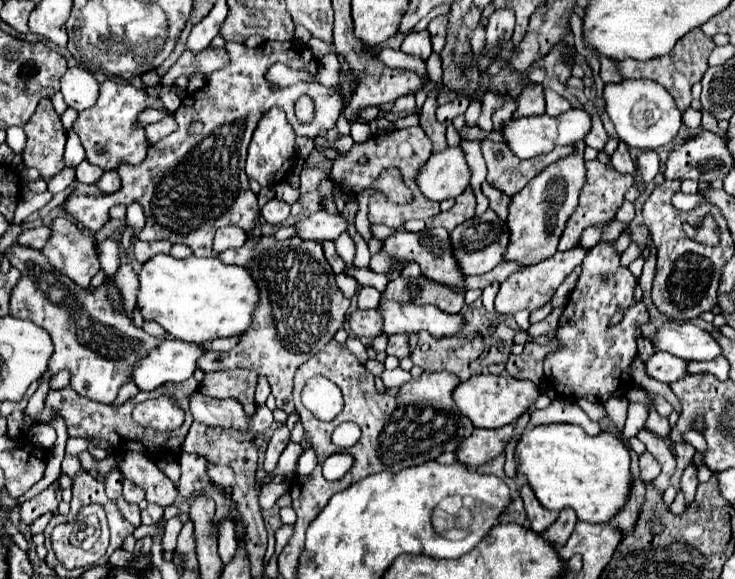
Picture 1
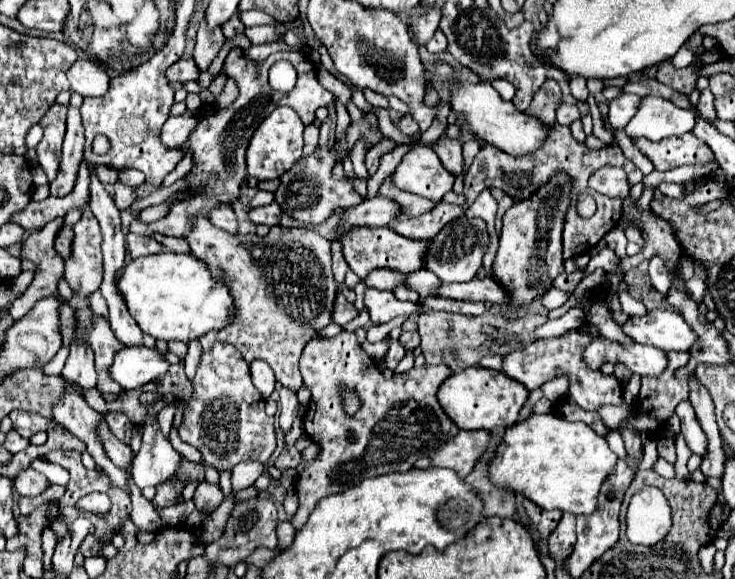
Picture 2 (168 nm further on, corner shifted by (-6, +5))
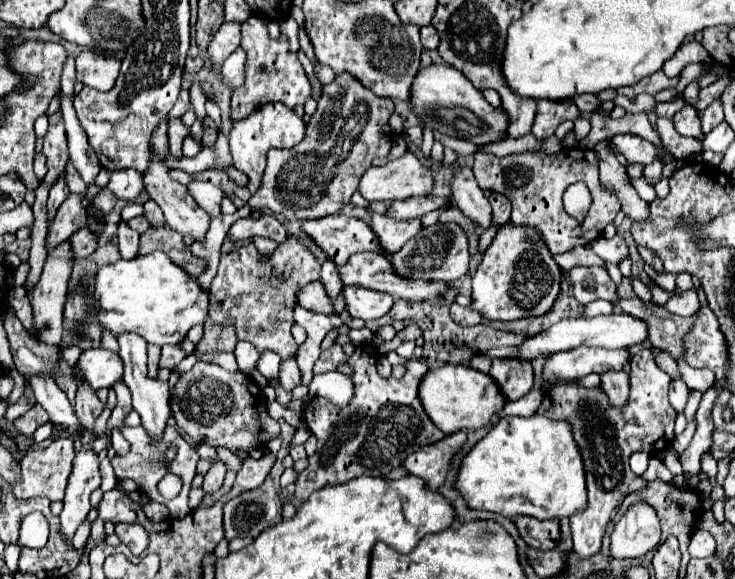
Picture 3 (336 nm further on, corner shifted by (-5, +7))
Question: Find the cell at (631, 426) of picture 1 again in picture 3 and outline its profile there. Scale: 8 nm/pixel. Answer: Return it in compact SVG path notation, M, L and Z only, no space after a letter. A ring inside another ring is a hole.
M638 451L638 453L632 453L634 457L630 457L630 467L632 467L632 471L636 473L636 475L642 475L644 471L646 471L646 467L648 467L648 453L644 453L644 451Z

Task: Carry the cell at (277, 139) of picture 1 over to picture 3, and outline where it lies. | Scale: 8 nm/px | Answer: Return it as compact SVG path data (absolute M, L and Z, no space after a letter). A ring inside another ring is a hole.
M266 103L258 113L254 113L248 119L242 119L238 123L232 123L230 131L230 153L234 159L234 167L240 169L250 177L248 189L254 193L262 181L262 173L266 167L266 153L268 149L284 149L284 147L294 147L304 139L306 125L304 121L286 105L282 103Z

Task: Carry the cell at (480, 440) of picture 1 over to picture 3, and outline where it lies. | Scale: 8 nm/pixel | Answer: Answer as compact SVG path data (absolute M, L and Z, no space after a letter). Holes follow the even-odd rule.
M458 431L444 437L438 443L424 445L418 453L404 461L404 467L408 469L410 475L422 477L430 485L430 489L436 491L446 481L452 457L464 447L466 439L468 439L466 431Z

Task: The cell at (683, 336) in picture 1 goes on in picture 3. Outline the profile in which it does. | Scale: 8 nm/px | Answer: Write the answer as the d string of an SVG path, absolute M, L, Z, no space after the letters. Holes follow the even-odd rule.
M620 313L620 315L608 315L608 317L592 317L592 319L564 319L536 335L532 335L530 339L526 339L526 343L520 345L520 359L532 361L534 357L540 357L544 353L554 355L566 349L574 349L580 345L598 345L604 349L620 349L620 347L632 347L632 345L642 345L644 341L648 341L648 323L628 315L628 313Z

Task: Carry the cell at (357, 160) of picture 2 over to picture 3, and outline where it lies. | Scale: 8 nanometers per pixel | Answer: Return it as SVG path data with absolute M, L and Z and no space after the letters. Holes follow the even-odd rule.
M406 151L402 157L388 162L384 166L374 166L368 169L358 185L358 191L366 201L394 201L394 199L408 199L416 195L430 195L434 189L434 173L430 165L420 161L412 151Z

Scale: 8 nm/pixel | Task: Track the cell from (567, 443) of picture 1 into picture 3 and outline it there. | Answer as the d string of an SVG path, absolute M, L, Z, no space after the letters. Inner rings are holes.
M538 413L532 417L500 419L490 429L490 433L480 443L476 443L472 451L464 457L456 487L472 509L486 509L486 511L500 513L504 517L530 515L544 521L554 517L570 517L578 511L584 511L588 505L586 471L584 471L580 447L574 439L572 425L568 421L554 421Z

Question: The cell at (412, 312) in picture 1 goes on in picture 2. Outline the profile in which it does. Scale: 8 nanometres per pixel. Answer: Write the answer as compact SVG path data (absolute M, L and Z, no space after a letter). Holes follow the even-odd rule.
M365 289L365 309L369 311L371 323L387 323L395 317L409 317L415 313L421 313L421 307L417 303L409 301L399 301L391 291L375 291L375 289Z

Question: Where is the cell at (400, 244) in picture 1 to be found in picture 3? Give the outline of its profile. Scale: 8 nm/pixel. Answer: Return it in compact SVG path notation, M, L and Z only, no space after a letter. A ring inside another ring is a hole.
M342 213L330 215L324 219L304 221L302 229L314 237L314 241L328 253L330 259L336 261L336 265L346 265L346 261L360 251L372 251L382 253L384 257L392 257L386 253L372 231L372 227L362 219L352 219Z

